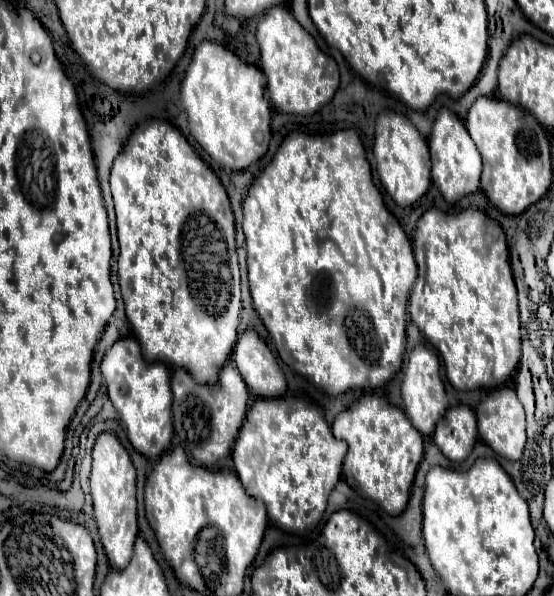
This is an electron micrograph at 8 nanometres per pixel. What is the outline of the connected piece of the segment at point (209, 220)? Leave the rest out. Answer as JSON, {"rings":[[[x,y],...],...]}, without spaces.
{"rings":[[[167,121],[139,125],[111,169],[111,193],[119,235],[119,285],[125,313],[147,361],[163,361],[193,373],[199,383],[215,381],[233,351],[241,313],[241,281],[235,253],[235,219],[225,187],[197,155],[185,135]]]}

